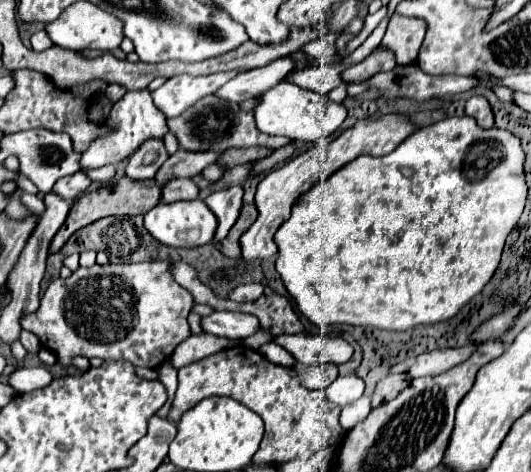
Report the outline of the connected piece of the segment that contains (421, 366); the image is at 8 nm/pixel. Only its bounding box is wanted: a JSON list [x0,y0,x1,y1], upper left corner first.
[409,345,477,377]

